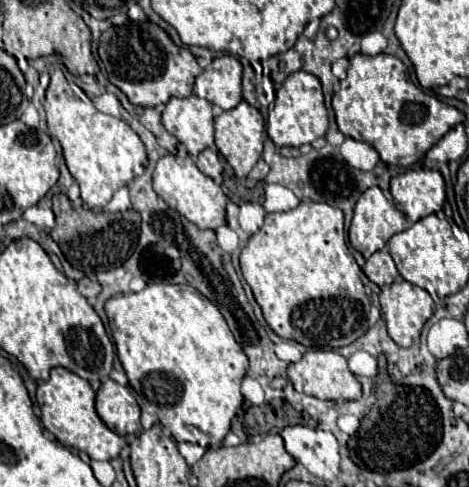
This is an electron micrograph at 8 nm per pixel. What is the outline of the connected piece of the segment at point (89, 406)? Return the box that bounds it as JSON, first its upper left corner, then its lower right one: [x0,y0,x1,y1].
[36,367,123,461]

